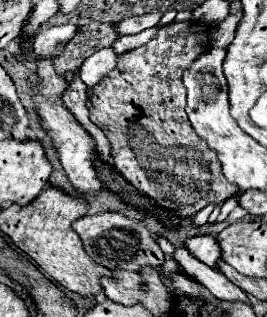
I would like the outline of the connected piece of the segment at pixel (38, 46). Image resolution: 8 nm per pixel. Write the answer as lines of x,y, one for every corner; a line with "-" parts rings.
61,24
61,26
51,26
47,30
39,30
33,40
33,52
39,58
49,56
49,52
53,52
53,48
57,44
69,42
75,32
77,32
77,28
73,24

